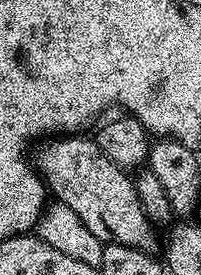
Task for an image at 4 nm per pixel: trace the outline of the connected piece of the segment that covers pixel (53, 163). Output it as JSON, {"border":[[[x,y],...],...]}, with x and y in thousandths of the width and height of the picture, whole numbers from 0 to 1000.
{"border":[[[289,495],[249,516],[189,560],[189,589],[179,575],[179,615],[244,702],[269,705],[303,745],[358,756],[358,771],[378,771],[378,785],[438,829],[438,844],[458,844],[458,858],[507,865],[517,833],[547,847],[537,858],[547,880],[592,880],[622,895],[652,895],[662,909],[721,909],[766,916],[791,905],[796,865],[776,847],[771,825],[736,800],[736,785],[716,785],[716,756],[697,756],[697,713],[667,680],[667,647],[632,622],[607,618],[577,596],[557,596],[557,582],[537,582],[537,567],[517,567],[517,553],[488,535],[483,513],[448,495]]]}

